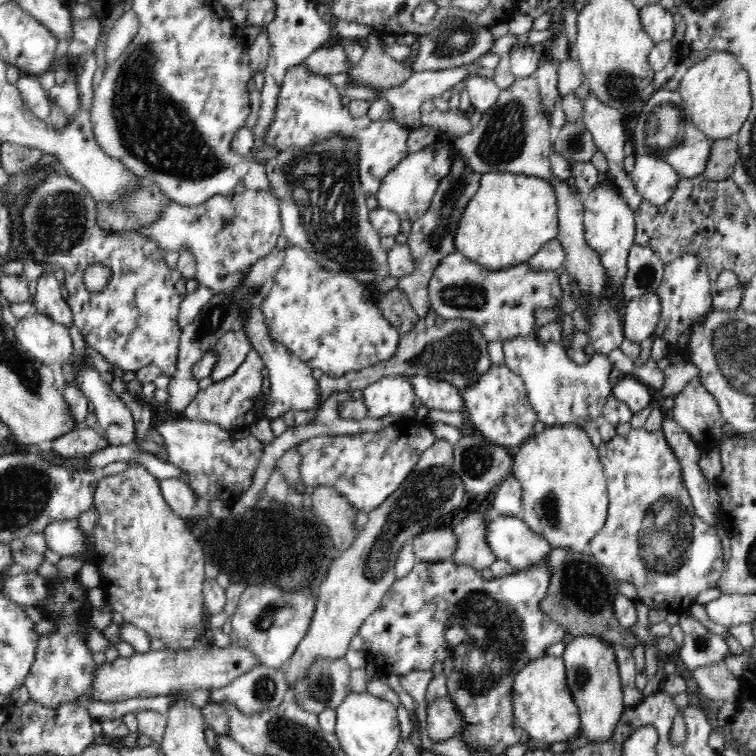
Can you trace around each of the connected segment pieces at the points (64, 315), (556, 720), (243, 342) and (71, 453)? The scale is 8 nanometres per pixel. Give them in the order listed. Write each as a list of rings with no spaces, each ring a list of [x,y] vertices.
[[[50,270],[43,273],[37,281],[38,286],[33,298],[36,312],[49,316],[58,324],[64,324],[69,328],[73,324],[73,314],[70,305],[62,297],[60,282]]]
[[[544,654],[520,668],[511,686],[512,715],[529,738],[552,744],[568,742],[580,730],[580,715],[572,693],[566,684],[566,671],[562,657]]]
[[[245,330],[231,331],[228,338],[216,342],[212,351],[218,356],[214,373],[210,375],[213,382],[220,382],[232,376],[236,369],[244,362],[246,354],[250,352],[250,343]]]
[[[79,428],[54,439],[51,450],[62,458],[88,456],[107,448],[109,441],[92,428]]]

